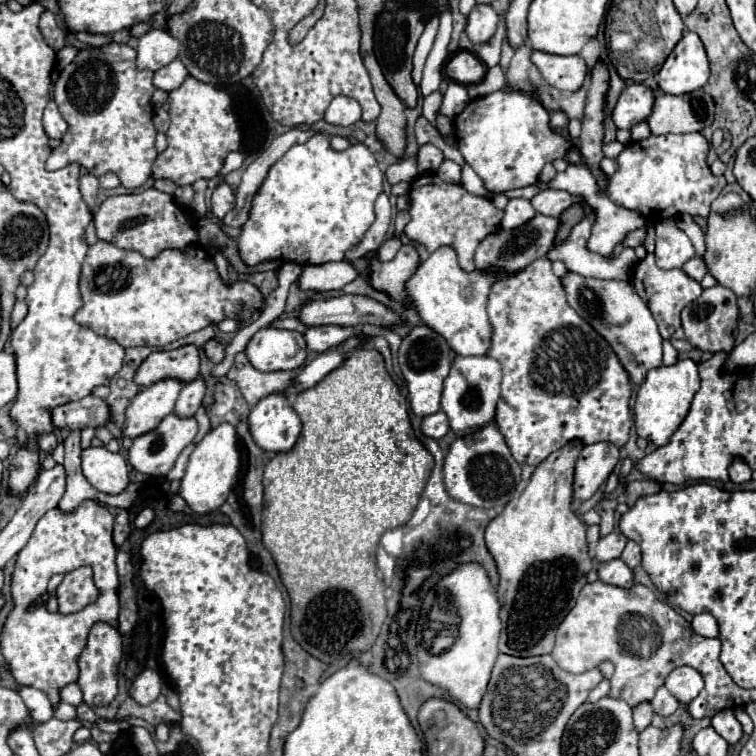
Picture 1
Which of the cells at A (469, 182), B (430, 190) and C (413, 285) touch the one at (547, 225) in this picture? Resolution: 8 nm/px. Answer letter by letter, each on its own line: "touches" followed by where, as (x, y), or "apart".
A: apart
B: touches (479, 243)
C: touches (492, 265)

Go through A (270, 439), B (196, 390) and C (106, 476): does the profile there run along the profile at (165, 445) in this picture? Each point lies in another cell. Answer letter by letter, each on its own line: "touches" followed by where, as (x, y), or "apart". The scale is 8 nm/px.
A: apart
B: touches (182, 416)
C: touches (127, 461)

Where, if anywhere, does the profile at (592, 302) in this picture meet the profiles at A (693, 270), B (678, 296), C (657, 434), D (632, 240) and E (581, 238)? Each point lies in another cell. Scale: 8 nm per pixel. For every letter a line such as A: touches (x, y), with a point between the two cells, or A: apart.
A: apart
B: touches (649, 310)
C: touches (647, 373)
D: apart
E: touches (598, 277)

